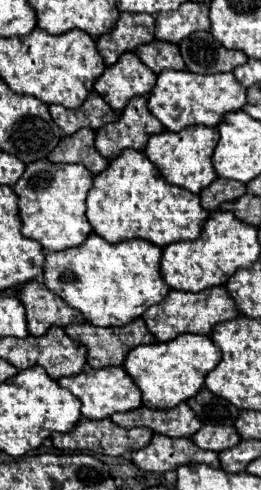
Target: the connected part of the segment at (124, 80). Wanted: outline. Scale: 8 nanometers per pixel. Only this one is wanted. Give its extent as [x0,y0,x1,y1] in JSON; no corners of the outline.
[94,52,156,112]

